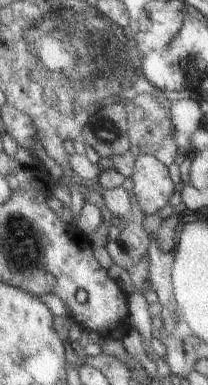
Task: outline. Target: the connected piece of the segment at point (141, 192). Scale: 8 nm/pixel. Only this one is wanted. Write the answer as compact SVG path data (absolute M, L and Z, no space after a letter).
M148 153L135 157L131 178L134 186L130 195L145 215L156 214L164 208L175 192L168 167Z

